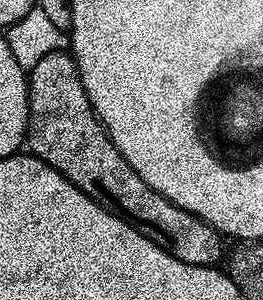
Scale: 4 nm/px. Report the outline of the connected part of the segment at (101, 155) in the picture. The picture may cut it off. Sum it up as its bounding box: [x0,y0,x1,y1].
[25,51,225,267]

